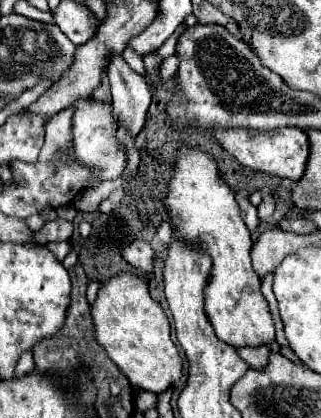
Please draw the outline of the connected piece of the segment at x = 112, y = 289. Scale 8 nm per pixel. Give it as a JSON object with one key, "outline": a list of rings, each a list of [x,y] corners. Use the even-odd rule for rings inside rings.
{"outline":[[[121,273],[105,281],[99,289],[97,301],[91,307],[91,313],[99,345],[103,345],[107,355],[133,385],[159,395],[183,377],[183,361],[175,343],[171,341],[169,319],[165,317],[161,305],[151,299],[147,285],[139,277]]]}

